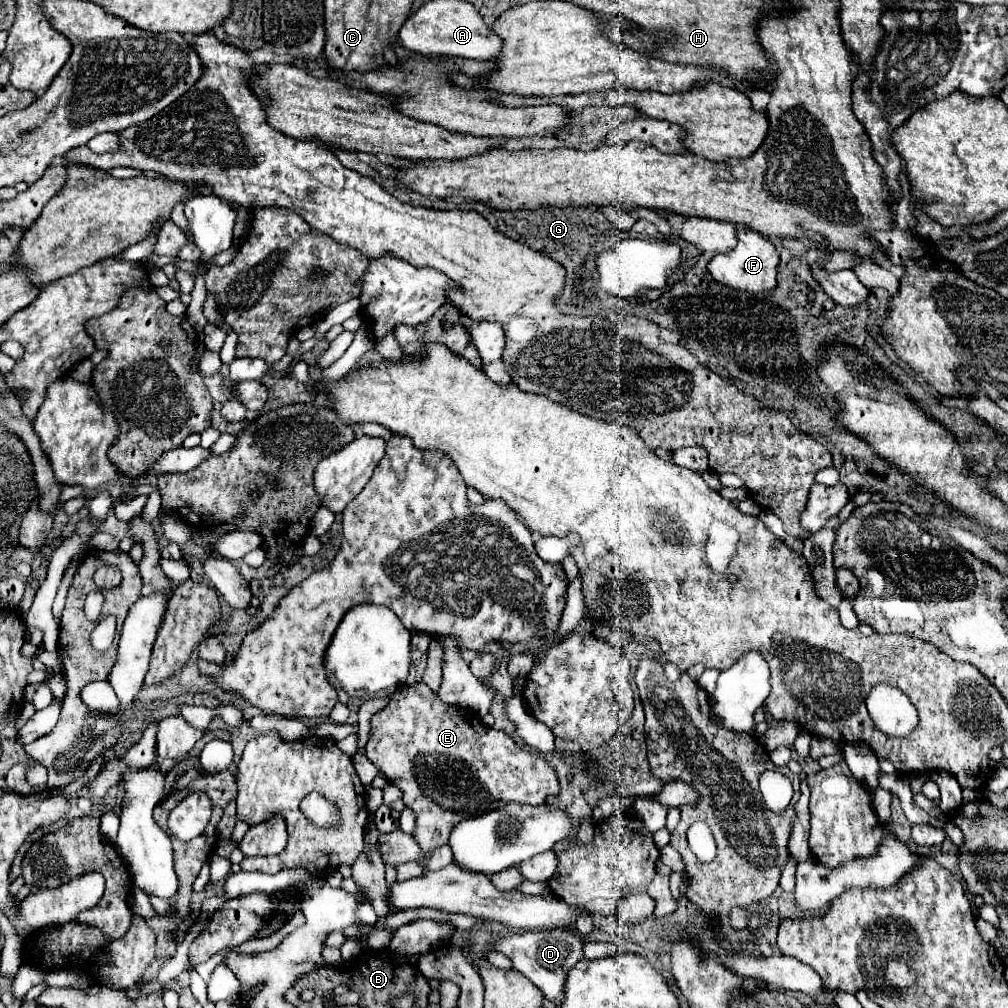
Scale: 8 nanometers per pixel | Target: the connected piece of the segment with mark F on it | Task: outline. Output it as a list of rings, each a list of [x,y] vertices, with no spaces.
[[[744,225],[736,227],[736,239],[738,239],[738,245],[730,253],[716,255],[708,263],[708,271],[712,273],[712,277],[718,283],[730,285],[732,289],[746,289],[750,293],[770,291],[776,285],[776,267],[780,263],[780,255],[776,251],[774,243],[768,237],[764,237]]]

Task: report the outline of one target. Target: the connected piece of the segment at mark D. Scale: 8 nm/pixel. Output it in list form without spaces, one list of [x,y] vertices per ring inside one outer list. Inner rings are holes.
[[[560,929],[524,931],[524,933],[514,933],[506,939],[492,939],[492,935],[482,931],[482,933],[474,933],[472,949],[478,957],[484,955],[484,951],[488,951],[488,949],[496,949],[496,951],[502,951],[504,955],[508,955],[514,969],[518,969],[524,977],[528,977],[544,993],[544,997],[548,1001],[552,1001],[556,1007],[562,1005],[568,971],[574,967],[574,963],[578,959],[582,959],[582,939],[570,931],[560,931]]]

